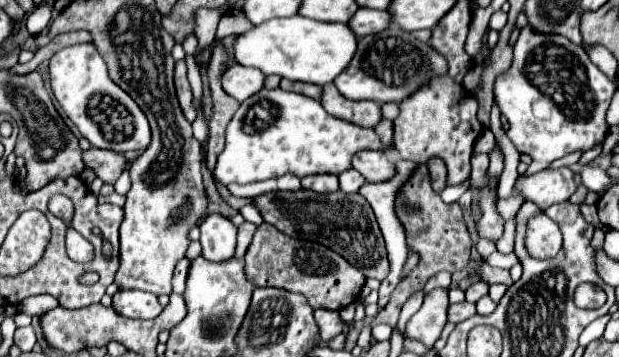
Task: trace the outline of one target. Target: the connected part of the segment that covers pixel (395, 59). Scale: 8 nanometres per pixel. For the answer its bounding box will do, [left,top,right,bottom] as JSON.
[335,26,447,102]

